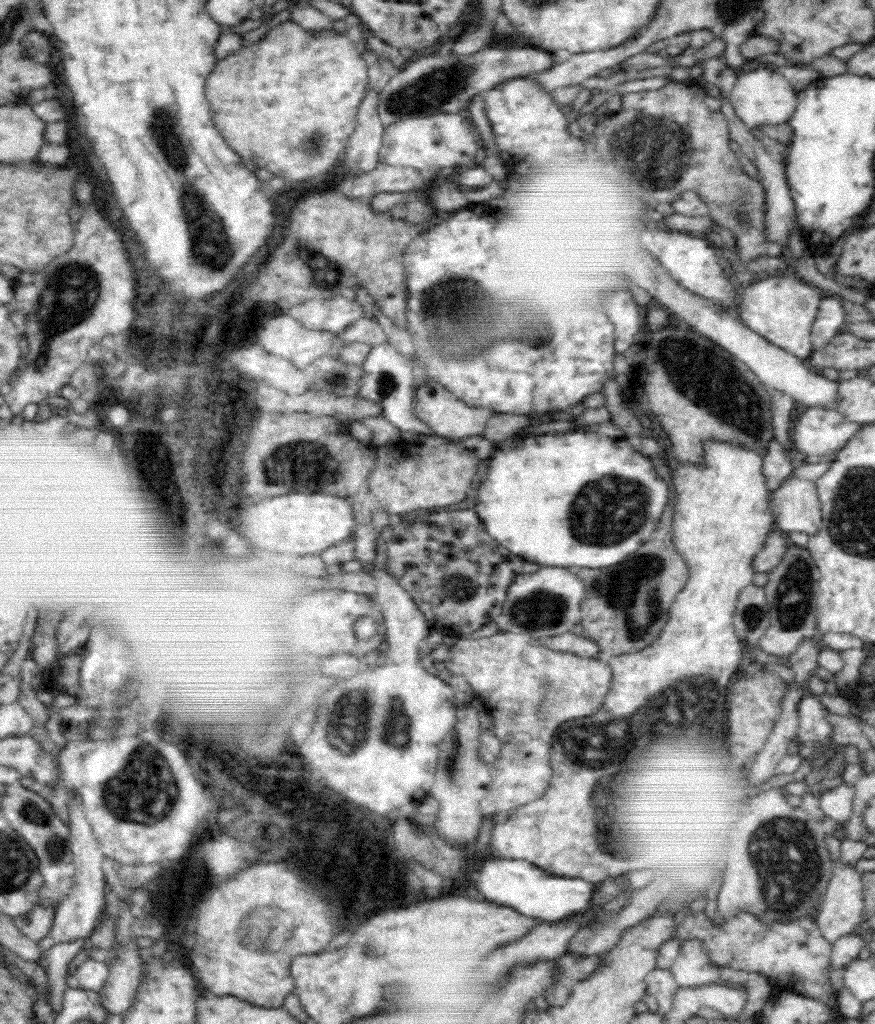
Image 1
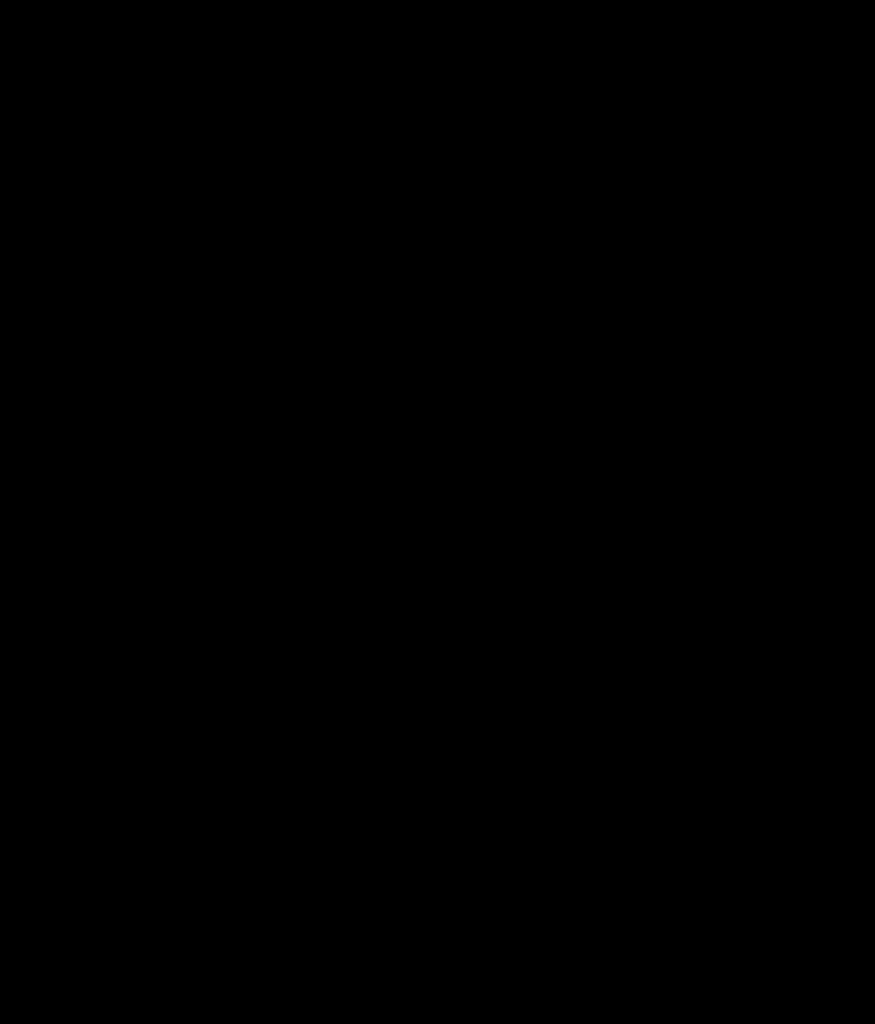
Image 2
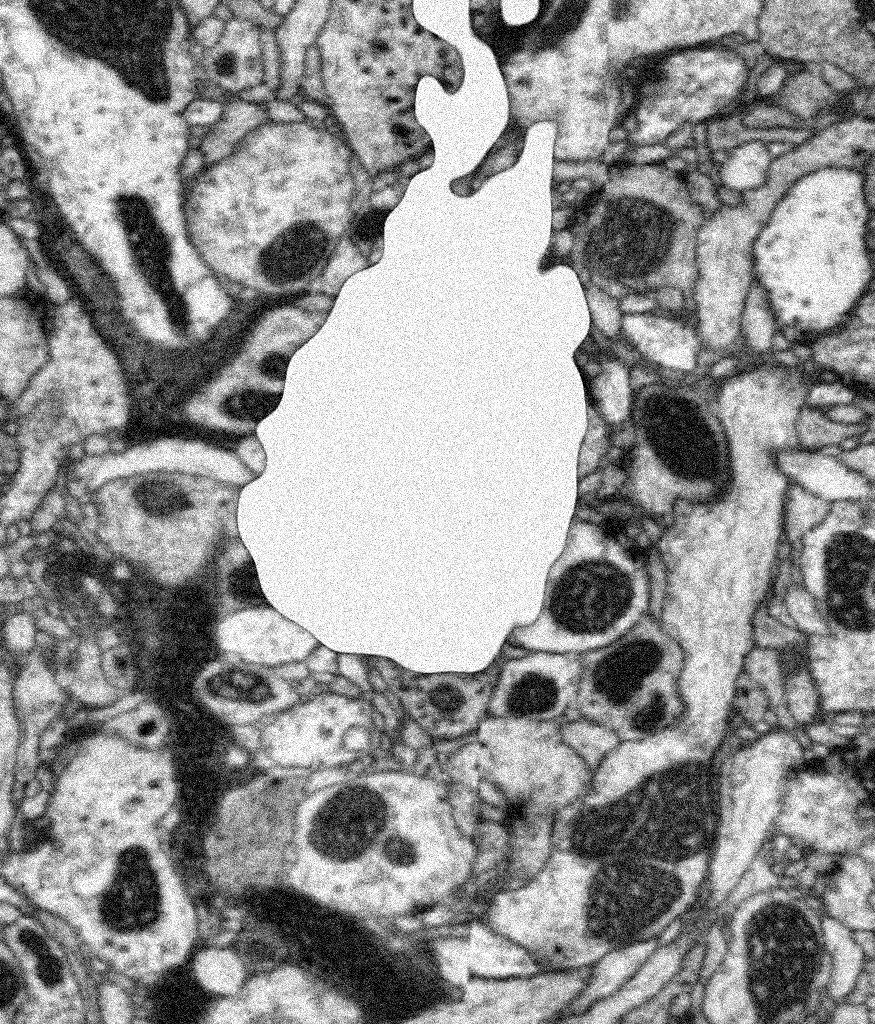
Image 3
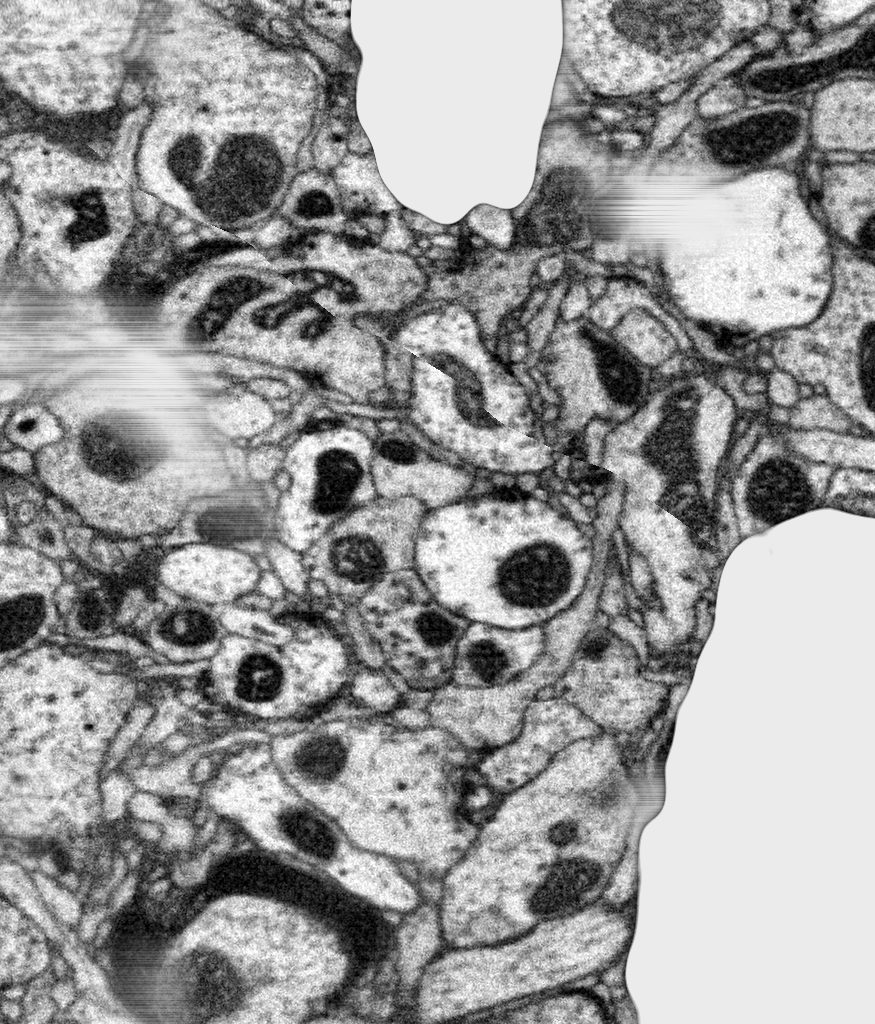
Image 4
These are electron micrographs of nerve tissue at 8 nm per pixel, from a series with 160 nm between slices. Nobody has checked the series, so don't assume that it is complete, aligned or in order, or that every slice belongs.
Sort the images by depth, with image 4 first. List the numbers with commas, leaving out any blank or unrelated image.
4, 3, 1

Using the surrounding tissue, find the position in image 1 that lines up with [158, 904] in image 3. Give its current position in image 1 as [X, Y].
[163, 793]

